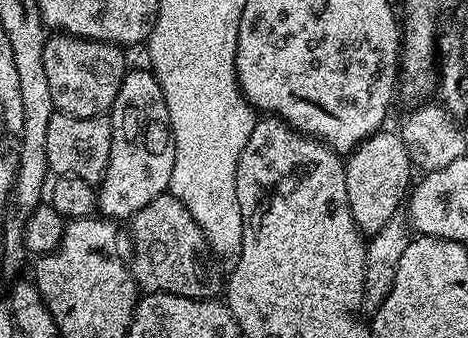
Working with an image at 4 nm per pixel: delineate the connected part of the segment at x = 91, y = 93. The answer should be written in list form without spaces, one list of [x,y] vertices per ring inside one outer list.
[[[62,33],[50,36],[45,45],[44,66],[56,110],[60,114],[82,119],[106,114],[116,100],[129,67],[125,63],[125,55],[126,52],[115,43],[81,39]]]

